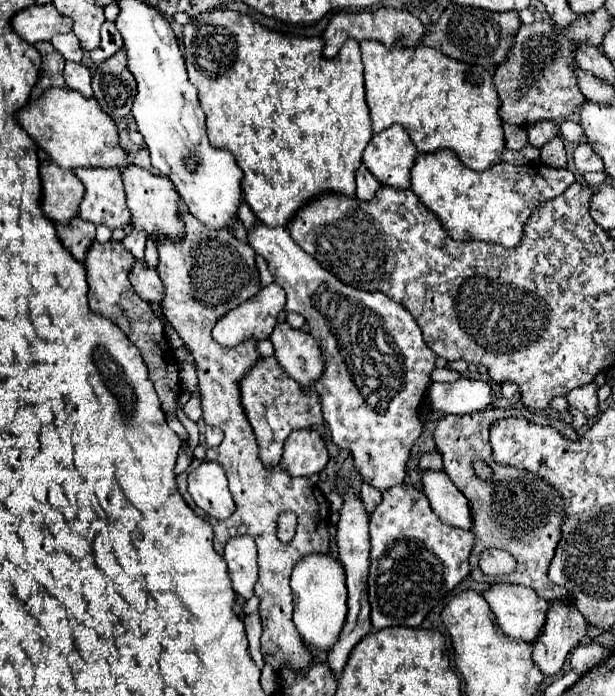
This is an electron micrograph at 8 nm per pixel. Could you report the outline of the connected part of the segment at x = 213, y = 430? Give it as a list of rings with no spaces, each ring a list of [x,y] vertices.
[[[212,425],[206,427],[206,443],[208,443],[208,447],[216,447],[216,445],[220,445],[222,439],[224,439],[224,435],[222,435],[220,427],[212,427]]]

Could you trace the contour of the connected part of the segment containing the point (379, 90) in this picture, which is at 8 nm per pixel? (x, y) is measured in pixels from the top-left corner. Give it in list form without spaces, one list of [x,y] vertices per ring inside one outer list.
[[[366,39],[360,41],[362,61],[364,61],[364,85],[366,85],[366,103],[372,117],[372,131],[374,135],[384,131],[386,127],[398,123],[406,129],[410,139],[414,141],[420,153],[432,153],[438,149],[452,149],[460,161],[474,169],[484,171],[500,161],[500,153],[504,151],[504,133],[502,133],[502,119],[498,115],[500,99],[496,95],[494,83],[490,73],[482,73],[484,77],[468,79],[470,65],[446,57],[436,47],[402,47],[398,41],[390,49],[384,43]]]

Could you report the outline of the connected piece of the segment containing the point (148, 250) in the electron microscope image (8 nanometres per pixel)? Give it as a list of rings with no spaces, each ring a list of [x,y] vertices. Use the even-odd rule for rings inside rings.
[[[153,239],[147,240],[145,247],[145,260],[150,265],[150,267],[154,267],[157,269],[158,266],[158,252],[157,246]]]

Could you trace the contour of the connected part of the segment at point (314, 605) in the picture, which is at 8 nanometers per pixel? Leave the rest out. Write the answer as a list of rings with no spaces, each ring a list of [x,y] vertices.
[[[312,555],[294,567],[290,585],[294,591],[294,625],[302,641],[308,643],[308,647],[330,651],[344,629],[348,613],[344,569],[328,555]]]

